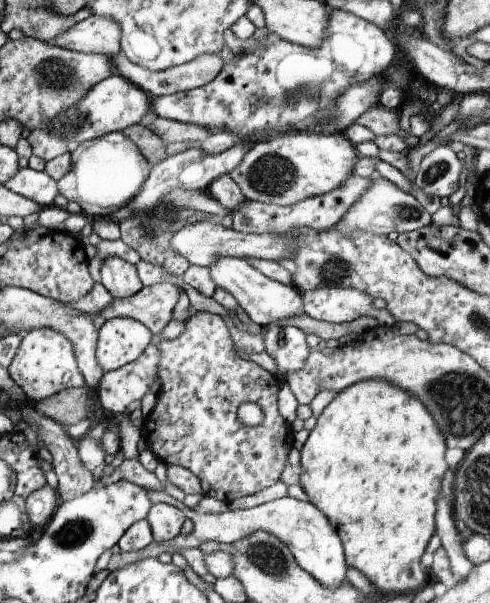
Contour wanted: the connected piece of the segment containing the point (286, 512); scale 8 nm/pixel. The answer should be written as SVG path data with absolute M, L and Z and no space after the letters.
M164 490L151 491L151 497L155 497L155 504L164 502L177 507L184 512L185 517L193 522L193 531L189 535L180 533L174 540L151 541L146 548L139 551L121 551L117 555L112 555L105 569L111 573L129 565L135 565L139 561L146 559L157 559L163 553L180 553L184 549L198 548L203 541L217 541L232 543L247 537L253 532L264 531L274 534L284 542L292 551L295 561L299 563L313 577L318 578L323 585L330 587L341 587L345 581L345 573L349 571L349 566L345 563L343 555L342 537L339 531L330 521L325 513L318 506L311 502L305 502L290 496L274 499L261 505L251 507L251 509L227 510L224 513L198 513L189 509L182 501L178 501Z

